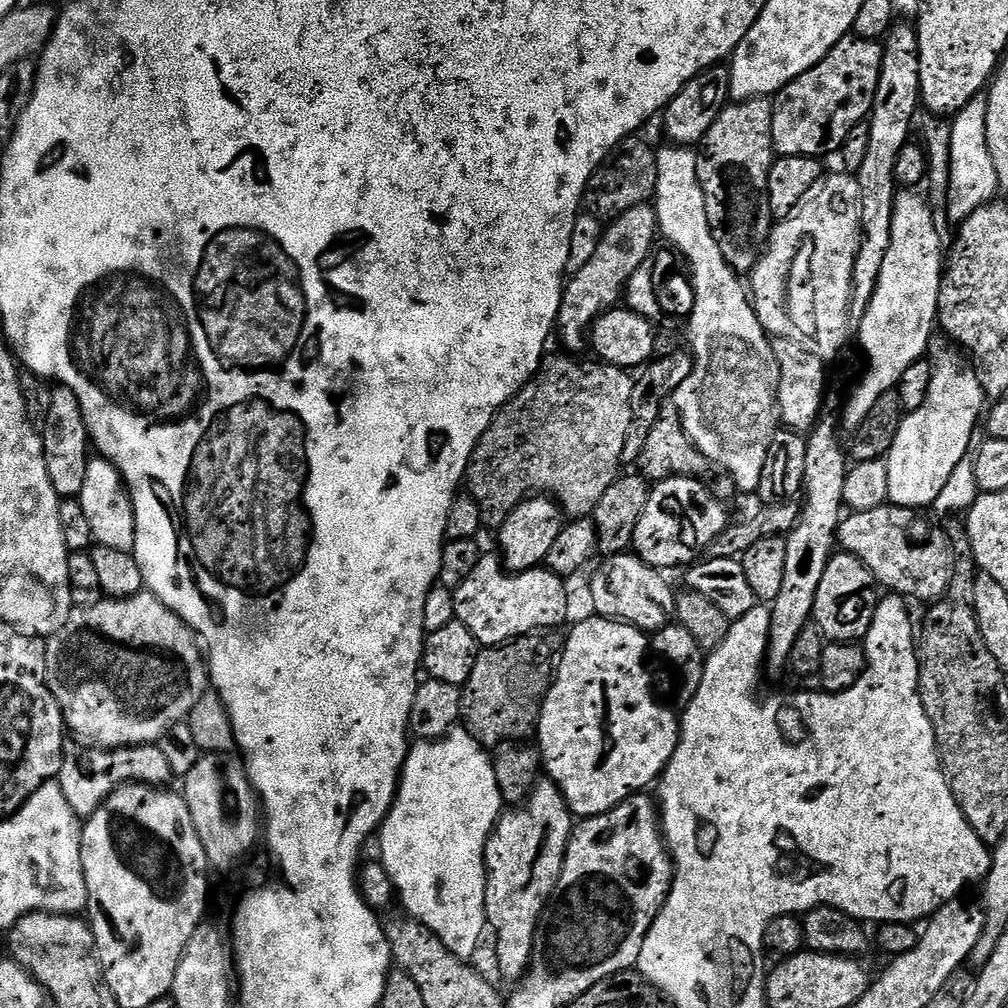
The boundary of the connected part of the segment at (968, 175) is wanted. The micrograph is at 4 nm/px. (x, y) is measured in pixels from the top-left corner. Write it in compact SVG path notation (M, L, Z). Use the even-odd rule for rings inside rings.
M978 95L960 109L952 120L951 158L948 161L948 204L946 212L953 224L959 224L982 205L991 203L999 191L997 170L986 146L987 99Z

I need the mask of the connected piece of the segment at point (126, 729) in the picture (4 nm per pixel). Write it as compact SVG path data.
M142 590L133 596L123 598L105 598L99 600L94 606L89 608L73 607L72 612L66 618L66 622L52 636L46 640L48 649L46 650L46 670L44 671L44 681L48 683L50 694L58 702L60 712L64 715L64 727L69 733L72 732L77 741L87 744L89 748L133 748L139 744L155 744L170 726L183 724L188 719L190 710L194 710L194 702L202 698L202 694L209 691L210 673L206 663L205 653L198 643L198 637L185 620L177 612L171 612L158 597L147 590Z

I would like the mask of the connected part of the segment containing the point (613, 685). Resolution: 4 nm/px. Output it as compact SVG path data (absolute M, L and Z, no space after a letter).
M593 615L592 620L584 620L581 624L576 624L572 628L572 633L567 633L564 641L564 653L560 659L560 665L556 671L556 678L552 681L552 688L544 699L544 705L540 708L540 721L536 724L534 733L540 749L540 759L543 771L547 779L555 782L558 790L564 796L568 808L573 817L587 818L589 816L601 816L603 812L611 812L617 808L624 800L629 800L631 796L643 793L647 784L655 785L664 774L664 768L670 762L674 750L680 741L680 721L677 713L672 713L670 709L663 708L658 701L652 697L652 684L648 681L648 672L644 669L644 655L649 655L650 640L641 629L632 624L625 624L618 620L605 620L602 616Z

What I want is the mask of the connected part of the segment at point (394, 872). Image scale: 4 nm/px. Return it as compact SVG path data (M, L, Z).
M453 730L440 740L431 742L416 742L408 749L408 757L404 760L404 769L400 772L400 788L396 792L396 801L392 804L392 809L388 812L388 817L384 819L378 833L380 840L380 856L382 867L392 880L392 887L395 895L404 903L403 911L410 914L411 919L422 922L433 932L439 940L461 958L472 958L476 952L476 947L480 944L484 932L486 936L486 917L484 907L486 906L486 882L488 881L488 865L484 862L484 847L488 845L488 837L492 835L496 821L502 815L502 797L498 778L496 777L496 766L489 749L484 748L467 730Z

